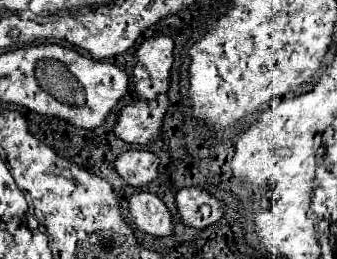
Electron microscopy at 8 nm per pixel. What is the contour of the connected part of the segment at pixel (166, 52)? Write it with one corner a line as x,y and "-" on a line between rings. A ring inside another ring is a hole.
155,36
147,38
141,48
137,50
137,64
133,70
135,90
145,100
155,100
159,94
167,94
171,86
171,68
173,68
173,40
169,36

